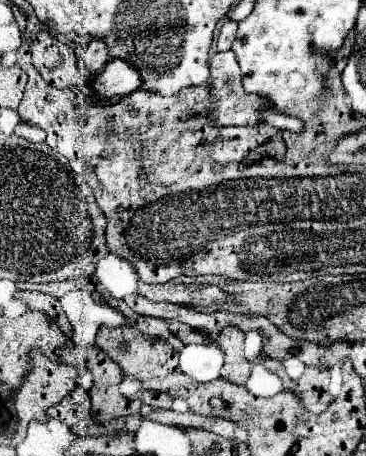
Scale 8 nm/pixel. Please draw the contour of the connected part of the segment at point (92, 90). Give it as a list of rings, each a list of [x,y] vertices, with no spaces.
[[[112,59],[106,69],[92,81],[88,93],[98,99],[122,99],[142,85],[138,71],[126,61]]]

